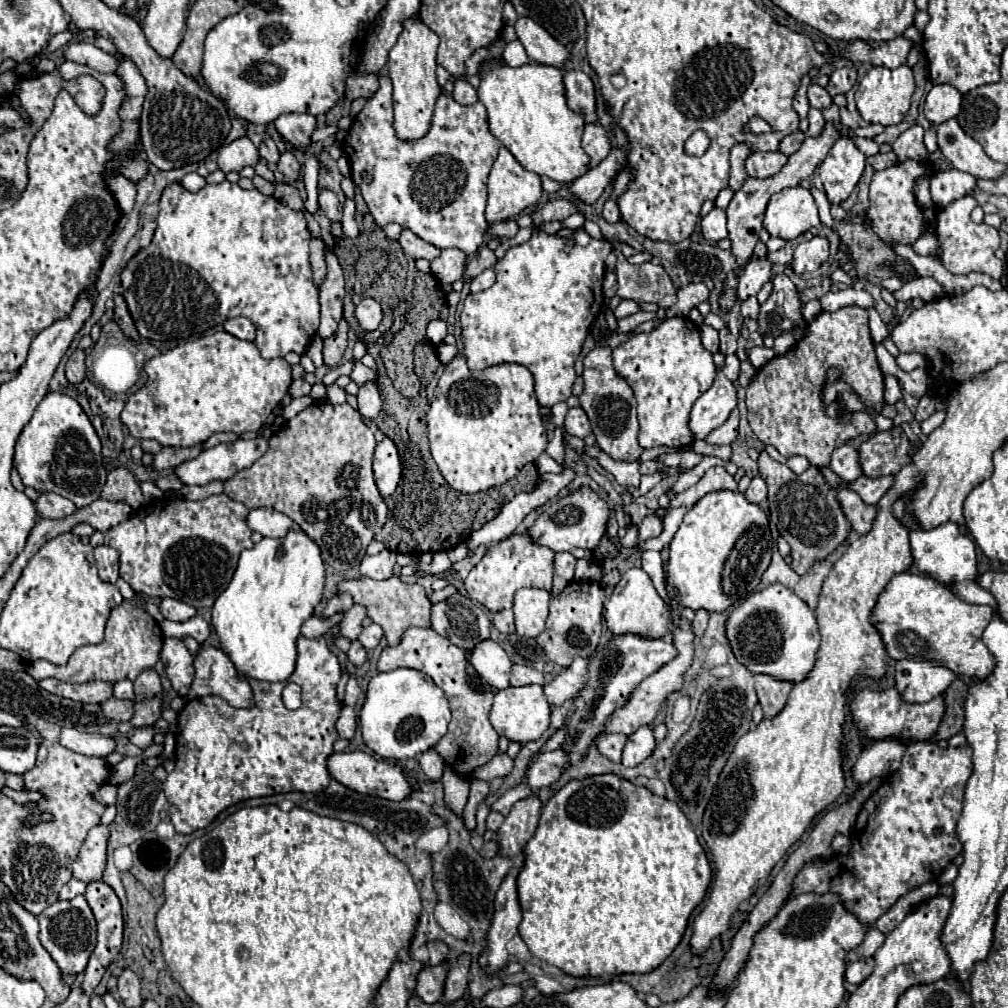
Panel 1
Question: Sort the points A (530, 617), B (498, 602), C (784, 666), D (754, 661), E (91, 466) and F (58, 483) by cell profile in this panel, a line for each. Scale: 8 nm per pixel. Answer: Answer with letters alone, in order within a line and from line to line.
A
B
C D
E F

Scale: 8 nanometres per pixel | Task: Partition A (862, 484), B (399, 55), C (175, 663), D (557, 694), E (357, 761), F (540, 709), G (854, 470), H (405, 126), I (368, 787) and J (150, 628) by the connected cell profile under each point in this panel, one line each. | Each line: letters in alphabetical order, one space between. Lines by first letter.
A
B H
C
D
E I
F
G
J

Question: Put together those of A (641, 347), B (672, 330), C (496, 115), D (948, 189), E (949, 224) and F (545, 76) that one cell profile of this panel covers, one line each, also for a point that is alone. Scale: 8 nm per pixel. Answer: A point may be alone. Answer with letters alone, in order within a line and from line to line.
A B
C F
D
E

